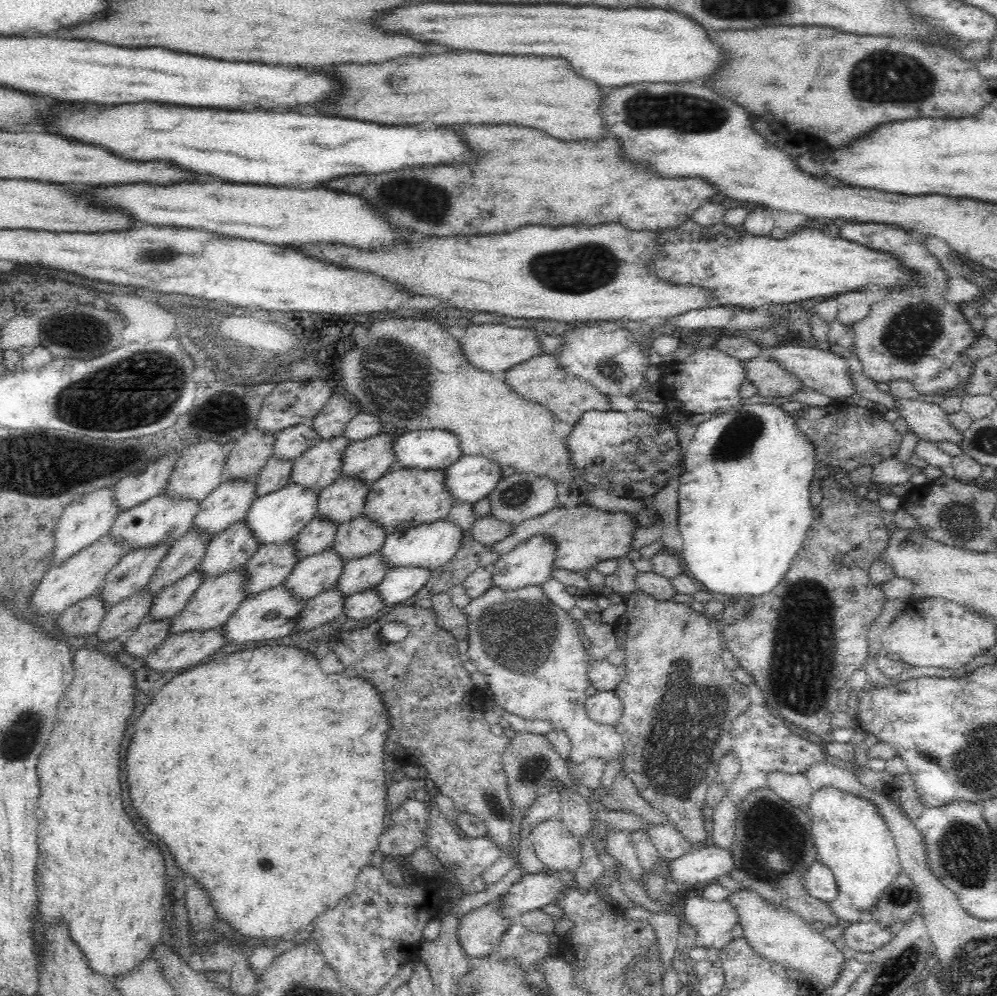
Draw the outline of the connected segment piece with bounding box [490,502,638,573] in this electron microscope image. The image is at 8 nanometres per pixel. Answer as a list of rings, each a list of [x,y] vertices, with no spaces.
[[[586,502],[577,504],[574,508],[558,508],[541,514],[541,516],[526,520],[516,525],[508,536],[490,545],[490,551],[498,556],[513,552],[520,544],[530,538],[546,537],[556,545],[553,568],[571,572],[587,572],[595,564],[604,560],[625,557],[630,552],[632,531],[635,530],[631,514],[621,512],[603,512],[590,507]]]

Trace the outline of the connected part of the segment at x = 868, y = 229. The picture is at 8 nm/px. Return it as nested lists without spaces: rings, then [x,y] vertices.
[[[842,224],[840,236],[867,247],[871,246],[874,250],[890,252],[906,267],[916,271],[916,276],[910,280],[906,290],[890,290],[889,299],[874,303],[865,320],[852,324],[857,335],[851,348],[857,355],[857,360],[863,364],[864,375],[876,382],[907,380],[920,394],[930,396],[946,396],[962,390],[965,380],[972,372],[973,364],[965,362],[959,354],[980,333],[973,333],[969,322],[964,321],[958,304],[945,302],[941,297],[946,288],[946,272],[940,268],[938,259],[930,254],[926,246],[922,246],[921,241],[914,240],[911,233],[901,228],[892,228],[890,224]]]

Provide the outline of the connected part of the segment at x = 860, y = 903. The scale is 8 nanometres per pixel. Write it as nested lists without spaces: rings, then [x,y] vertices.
[[[828,786],[813,792],[807,811],[812,821],[817,860],[835,876],[838,895],[847,898],[856,910],[872,912],[902,869],[895,840],[878,809],[860,797]]]

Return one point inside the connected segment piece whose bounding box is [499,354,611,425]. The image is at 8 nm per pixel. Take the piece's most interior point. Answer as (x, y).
(539, 380)

